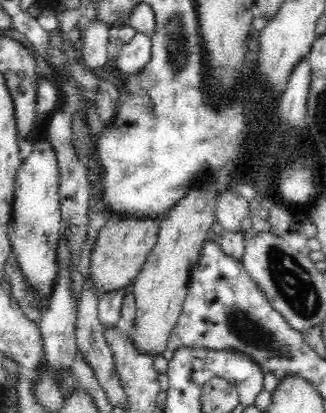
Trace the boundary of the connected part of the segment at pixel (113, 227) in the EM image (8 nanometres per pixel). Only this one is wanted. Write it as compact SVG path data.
M112 215L98 234L98 242L92 252L91 279L100 296L104 292L130 287L156 245L159 227L159 219L138 220L128 215Z

